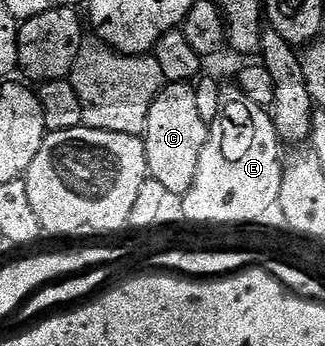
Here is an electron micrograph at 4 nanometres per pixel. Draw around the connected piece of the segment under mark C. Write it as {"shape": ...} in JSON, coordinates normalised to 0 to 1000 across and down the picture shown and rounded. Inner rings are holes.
{"shape":[[[511,240],[452,327],[443,405],[458,503],[502,535],[517,561],[554,569],[594,549],[600,494],[612,488],[612,448],[646,387],[646,358],[612,338],[594,240]]]}

